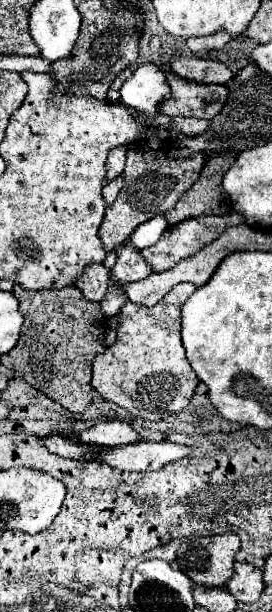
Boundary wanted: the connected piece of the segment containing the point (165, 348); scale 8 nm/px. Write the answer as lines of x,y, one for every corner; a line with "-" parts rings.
177,284
153,308
145,308
145,306
127,302
119,312
115,344
107,346
105,352
97,354
97,358
93,360
91,386
105,400
111,400
111,402
123,406
129,414
139,416
143,420
159,422
159,420
167,418
167,436
159,436
155,440
187,442
187,434
179,432
169,422
171,420
169,416
173,416
173,413
177,412
177,408
183,408
183,404
185,404
185,390
177,388
179,384
173,384
173,382
199,382
199,378
195,376
195,372
191,370
191,366
185,358
185,350
183,350
181,338
179,338
181,308
193,292
195,292
193,284

